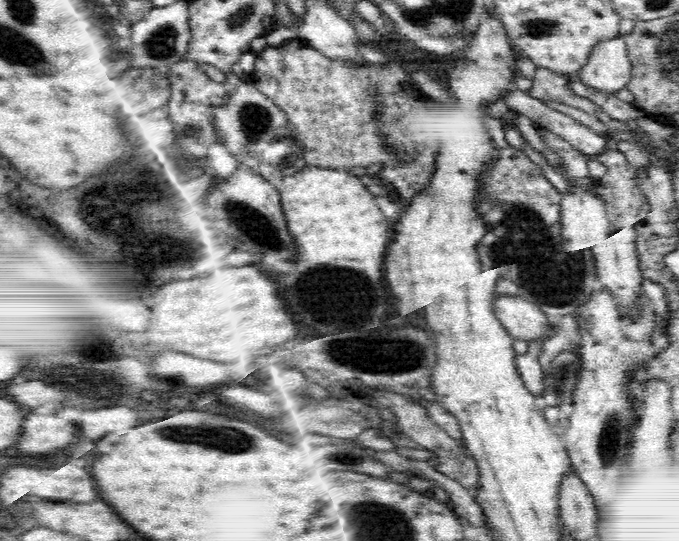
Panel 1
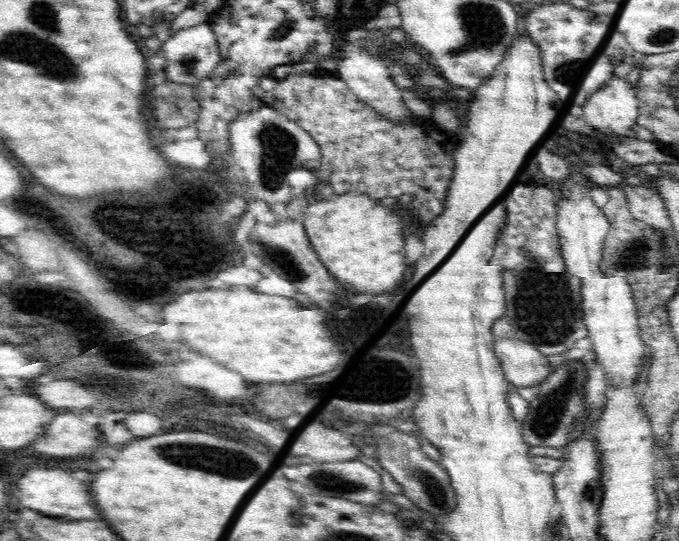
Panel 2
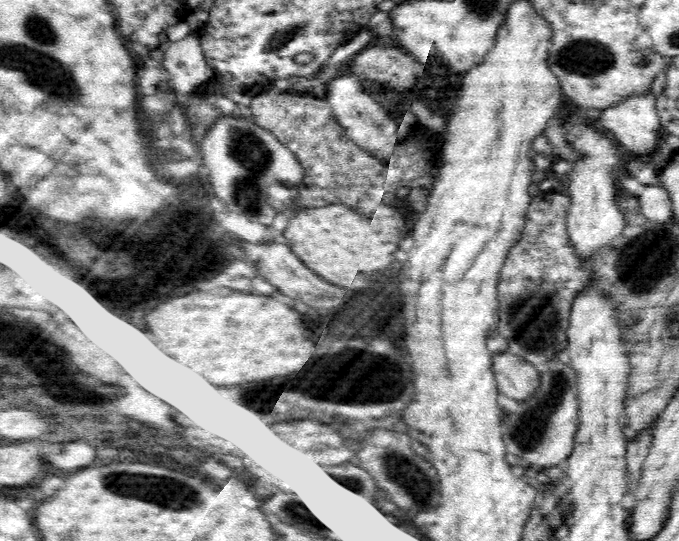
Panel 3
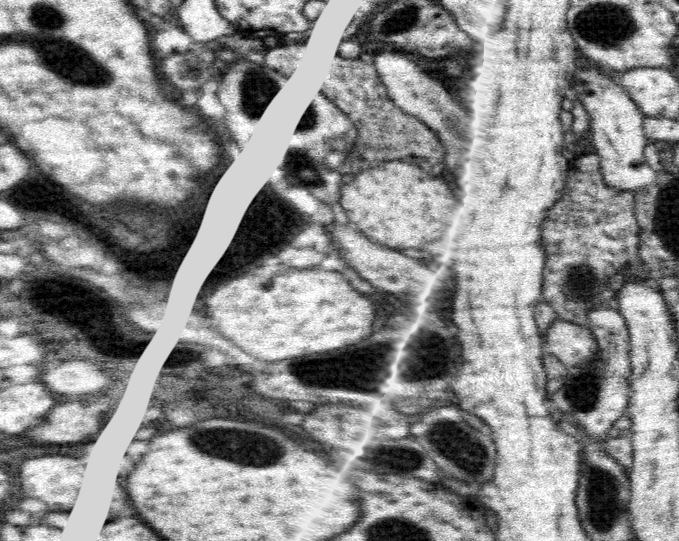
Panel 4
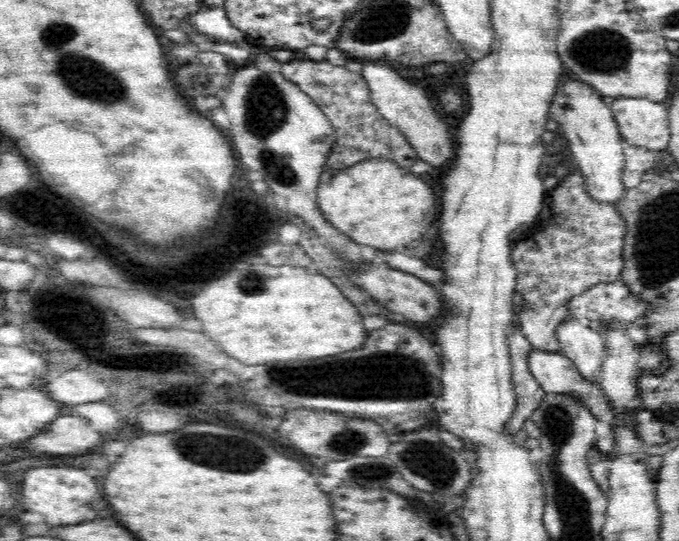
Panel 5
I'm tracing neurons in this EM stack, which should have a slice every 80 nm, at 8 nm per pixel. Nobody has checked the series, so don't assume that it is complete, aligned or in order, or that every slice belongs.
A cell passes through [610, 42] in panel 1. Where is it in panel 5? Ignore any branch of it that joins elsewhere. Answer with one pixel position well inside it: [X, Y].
[643, 122]

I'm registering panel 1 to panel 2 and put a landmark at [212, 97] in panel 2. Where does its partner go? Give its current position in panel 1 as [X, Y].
[187, 72]

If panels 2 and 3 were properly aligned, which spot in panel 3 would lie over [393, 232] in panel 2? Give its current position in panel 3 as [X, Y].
[382, 230]

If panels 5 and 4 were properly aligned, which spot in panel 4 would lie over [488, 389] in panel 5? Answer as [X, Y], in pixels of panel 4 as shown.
[511, 366]

